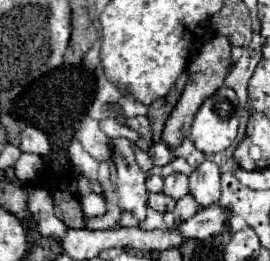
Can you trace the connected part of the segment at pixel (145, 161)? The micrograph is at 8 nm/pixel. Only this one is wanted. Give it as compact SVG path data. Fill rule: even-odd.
M135 143L132 144L132 148L134 149L136 155L136 161L142 170L148 172L155 167L154 163L146 152L141 151Z

